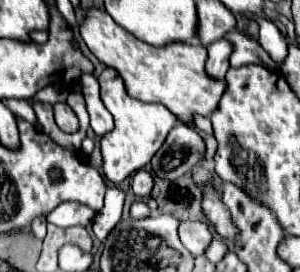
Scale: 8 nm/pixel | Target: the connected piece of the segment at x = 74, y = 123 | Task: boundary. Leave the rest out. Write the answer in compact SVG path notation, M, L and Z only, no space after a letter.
M58 102L54 104L54 118L56 118L56 124L62 132L76 132L78 130L78 118L76 114L72 112L72 108L66 104L66 102Z

